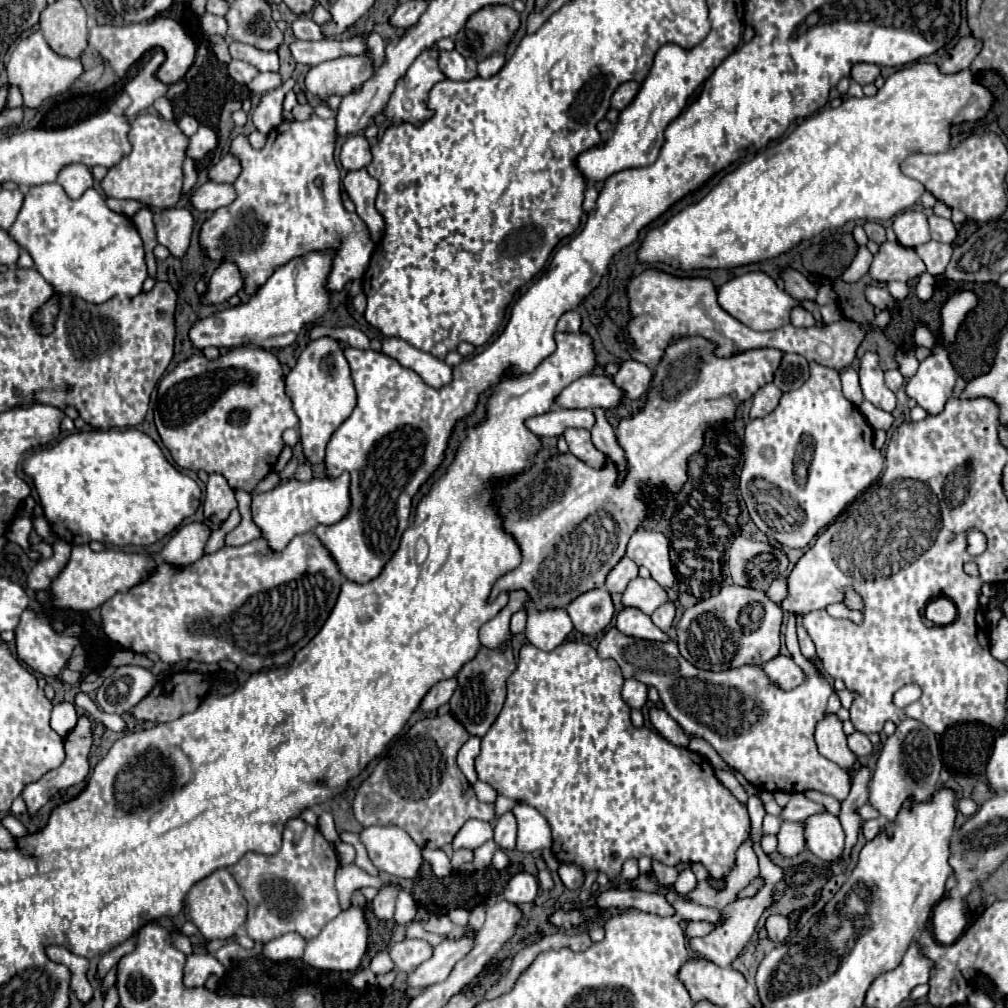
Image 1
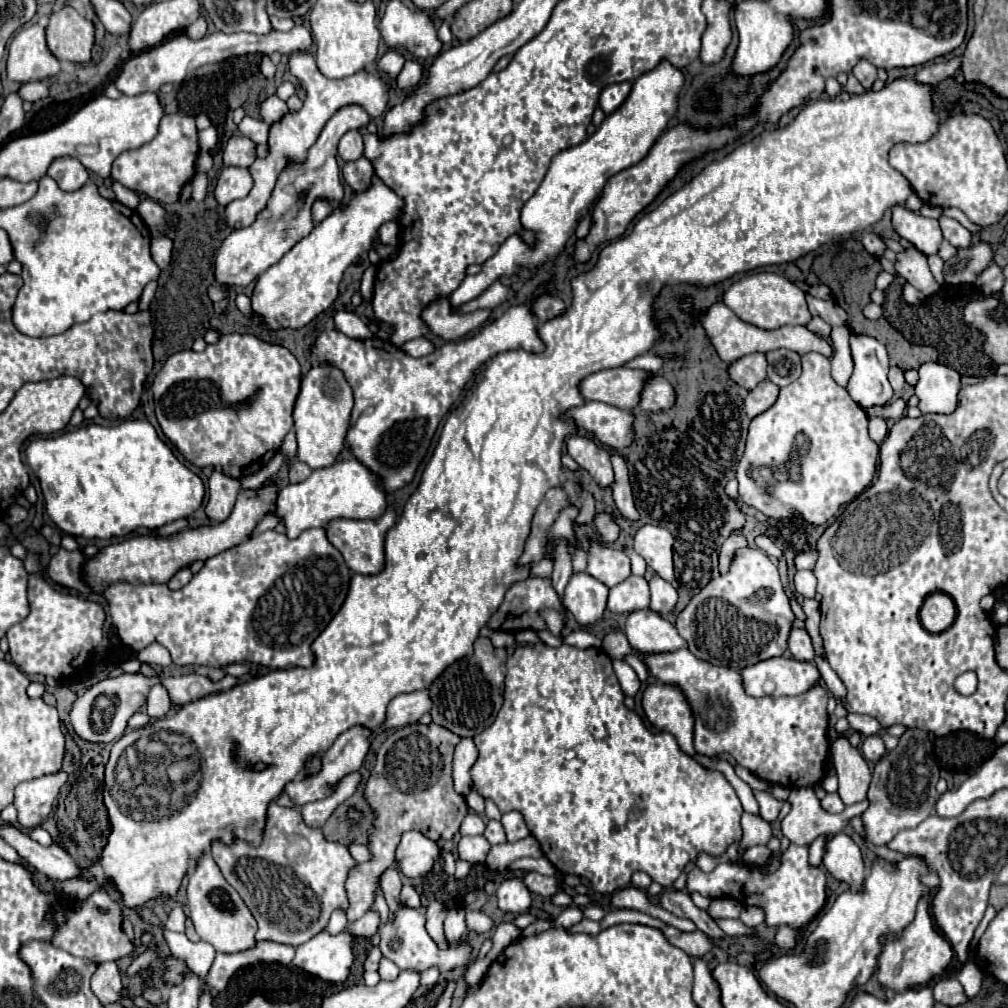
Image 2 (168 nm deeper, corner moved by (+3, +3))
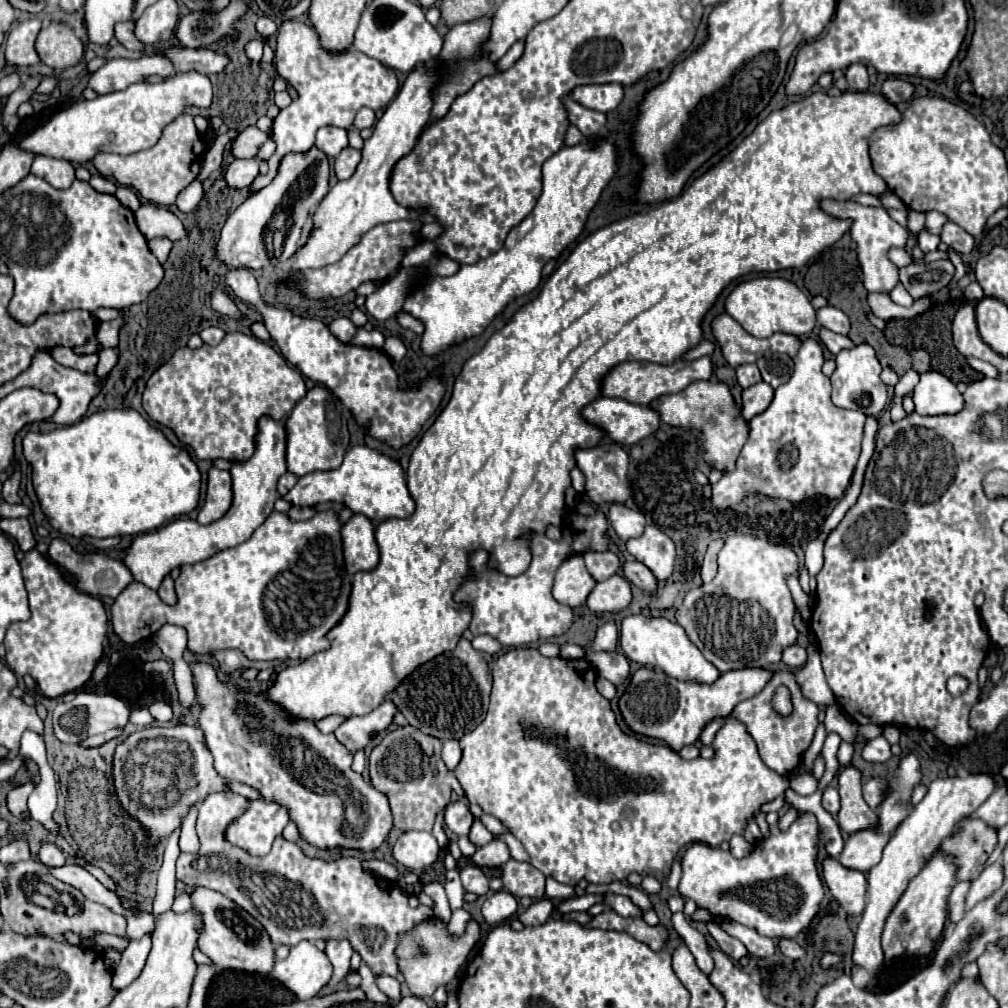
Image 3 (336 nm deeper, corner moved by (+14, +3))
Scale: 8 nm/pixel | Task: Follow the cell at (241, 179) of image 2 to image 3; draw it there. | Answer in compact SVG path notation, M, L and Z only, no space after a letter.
M251 158L251 160L235 160L227 166L225 170L225 182L229 188L237 188L243 190L247 186L251 186L253 178L259 174L259 158Z

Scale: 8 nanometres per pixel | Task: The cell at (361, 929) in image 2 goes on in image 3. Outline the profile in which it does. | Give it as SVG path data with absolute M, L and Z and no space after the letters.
M327 940L325 954L333 964L333 978L331 978L329 984L335 986L349 972L349 960L351 960L351 954L353 954L351 942L349 940Z

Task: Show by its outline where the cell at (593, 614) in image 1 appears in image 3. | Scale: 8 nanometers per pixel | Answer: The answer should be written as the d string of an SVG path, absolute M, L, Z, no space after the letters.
M573 554L559 566L555 574L553 598L569 608L579 608L587 602L587 596L595 584L597 582L585 570L581 554Z

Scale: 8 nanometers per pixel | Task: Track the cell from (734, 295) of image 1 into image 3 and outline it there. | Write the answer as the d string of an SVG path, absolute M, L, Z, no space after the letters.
M761 276L737 284L725 298L725 312L757 338L769 338L769 334L775 332L803 336L815 328L815 310L809 304L809 298L793 282L783 278Z

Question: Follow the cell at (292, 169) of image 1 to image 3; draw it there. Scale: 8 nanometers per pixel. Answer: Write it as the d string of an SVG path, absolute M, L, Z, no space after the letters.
M295 20L283 22L277 32L277 50L275 50L275 70L287 80L299 94L295 102L279 112L273 120L271 138L277 144L273 156L267 160L269 172L257 174L249 194L257 194L265 184L269 184L277 172L279 160L285 152L305 152L315 144L315 132L323 126L351 128L357 110L371 108L375 112L383 110L393 96L397 94L399 82L393 70L381 66L375 58L369 58L357 50L347 50L345 54L329 54L321 48L317 34L309 24Z

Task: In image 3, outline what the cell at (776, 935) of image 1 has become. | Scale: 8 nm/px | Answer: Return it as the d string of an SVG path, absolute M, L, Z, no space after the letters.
M781 938L781 940L777 942L777 948L779 948L787 958L791 958L791 960L799 960L799 958L805 956L805 950L803 950L797 942L793 942L793 940L789 940L789 938Z

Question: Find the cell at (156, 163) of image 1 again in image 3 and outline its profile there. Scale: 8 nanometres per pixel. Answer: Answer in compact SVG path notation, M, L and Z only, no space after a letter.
M181 114L163 128L161 138L155 146L129 156L101 152L93 158L93 166L107 180L117 182L119 186L133 188L143 200L157 206L171 206L177 194L197 178L203 154L205 154L205 146L199 132L195 130L193 116Z

